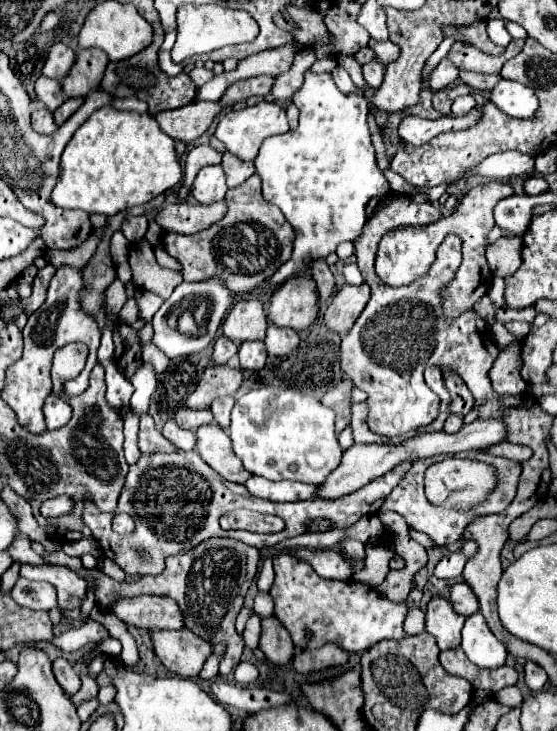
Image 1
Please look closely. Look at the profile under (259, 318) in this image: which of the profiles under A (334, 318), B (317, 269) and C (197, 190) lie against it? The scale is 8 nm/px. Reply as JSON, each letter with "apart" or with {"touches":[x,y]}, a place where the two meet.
{"A":"apart","B":"apart","C":"apart"}

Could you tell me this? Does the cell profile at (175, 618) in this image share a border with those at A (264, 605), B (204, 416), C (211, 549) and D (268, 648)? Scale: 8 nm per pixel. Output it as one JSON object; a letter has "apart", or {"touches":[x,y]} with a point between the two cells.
{"A":"apart","B":"apart","C":{"touches":[155,595]},"D":"apart"}

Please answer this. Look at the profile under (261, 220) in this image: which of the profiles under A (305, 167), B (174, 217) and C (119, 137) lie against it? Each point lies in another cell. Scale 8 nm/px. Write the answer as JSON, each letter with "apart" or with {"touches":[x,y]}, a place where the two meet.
{"A":{"touches":[286,220]},"B":{"touches":[202,229]},"C":"apart"}

